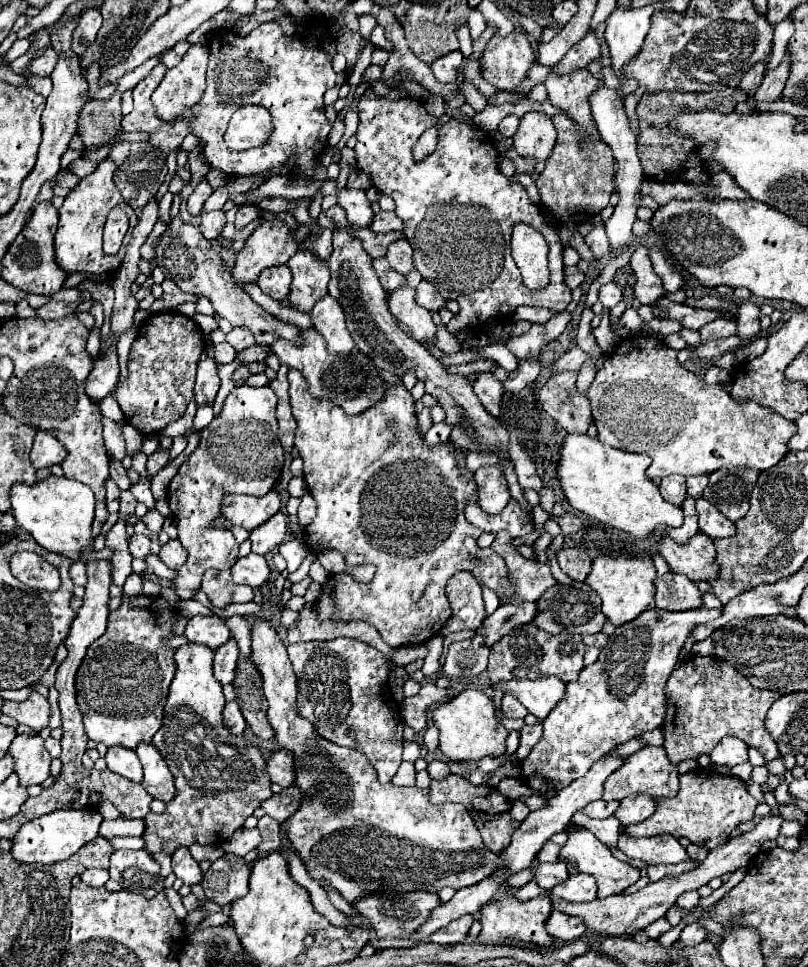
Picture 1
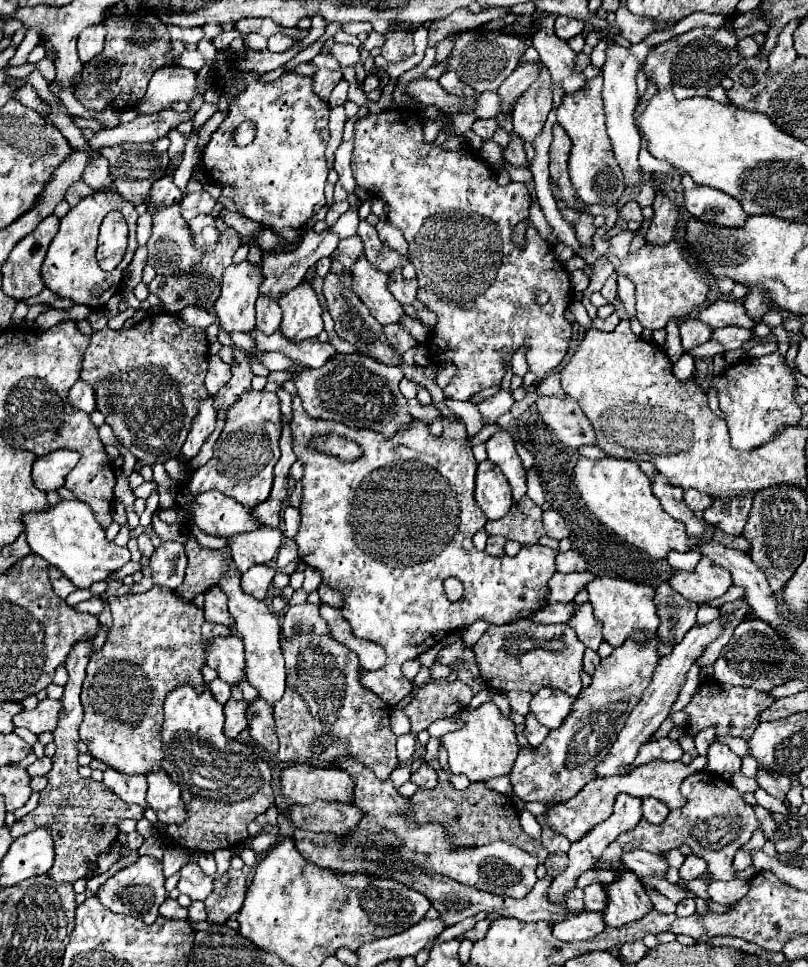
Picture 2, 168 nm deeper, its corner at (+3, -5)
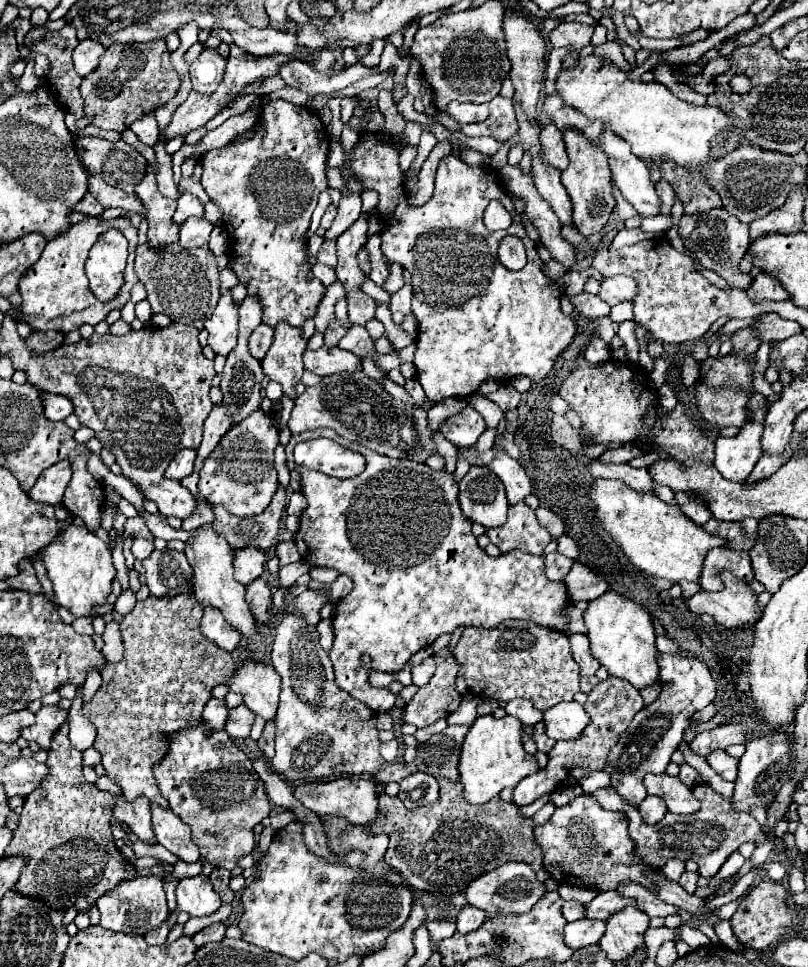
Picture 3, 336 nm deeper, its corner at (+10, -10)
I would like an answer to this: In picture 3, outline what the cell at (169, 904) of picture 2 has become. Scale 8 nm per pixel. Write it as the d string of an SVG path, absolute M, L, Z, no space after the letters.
M170 914L168 915L168 918L162 923L162 926L158 928L158 930L150 930L144 938L148 945L162 945L169 934L170 928L168 925Z

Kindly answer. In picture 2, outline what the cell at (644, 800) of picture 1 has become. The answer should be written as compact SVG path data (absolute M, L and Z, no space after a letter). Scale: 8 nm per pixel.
M643 799L643 819L649 823L661 823L667 817L669 809L665 803L659 803L657 799Z

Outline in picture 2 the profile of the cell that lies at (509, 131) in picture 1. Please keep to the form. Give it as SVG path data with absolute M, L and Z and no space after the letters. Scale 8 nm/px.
M513 131L509 135L509 145L503 149L503 155L505 159L515 165L515 167L523 167L527 165L527 159L525 159L525 149L523 149L523 139Z

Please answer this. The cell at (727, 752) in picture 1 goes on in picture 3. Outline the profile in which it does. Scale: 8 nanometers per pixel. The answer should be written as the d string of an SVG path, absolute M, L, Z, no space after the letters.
M714 750L712 754L706 756L706 760L708 760L708 764L710 764L724 780L730 780L730 782L736 780L736 774L738 774L738 758L728 756L724 750Z

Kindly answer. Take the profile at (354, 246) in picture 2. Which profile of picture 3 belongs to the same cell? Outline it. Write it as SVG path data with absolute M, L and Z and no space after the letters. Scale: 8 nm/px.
M324 240L320 250L318 250L318 262L320 264L326 264L330 268L336 266L338 262L338 256L336 256L336 242L334 240Z

